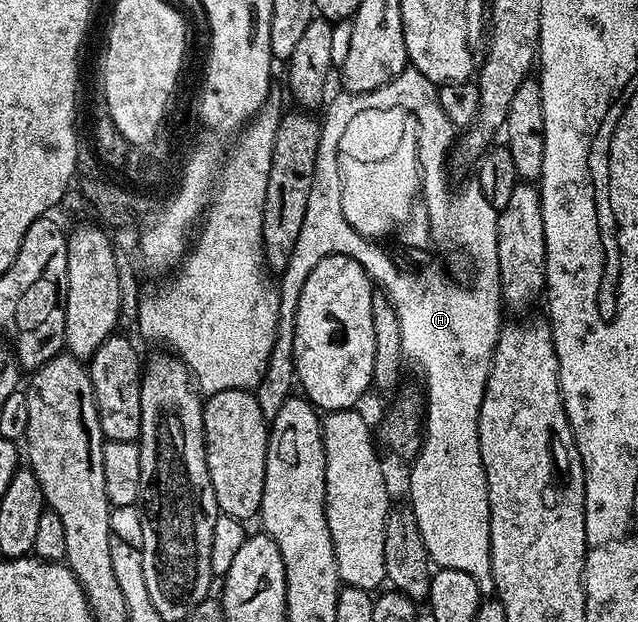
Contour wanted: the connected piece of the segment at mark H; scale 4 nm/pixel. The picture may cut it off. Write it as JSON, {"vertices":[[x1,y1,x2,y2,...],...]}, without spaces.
{"vertices":[[411,65,404,68,402,73,398,73,398,77,394,77,386,85,382,85,378,89,374,89,370,93,358,93,357,95,349,95,347,93,340,93,340,96,333,101,332,104,327,104,328,112,322,115,322,126,320,128,320,144,318,145,318,157,316,158,316,172,314,173,314,181,312,182,312,188,310,189,310,201,306,201,306,217,302,217,302,233,298,233,298,241,294,245,294,253,290,253,290,261,286,265,286,269,282,272,278,279,278,286,280,289,280,331,284,333,291,333,296,329,296,306,298,305,298,297,302,293,302,285,306,285,306,277,310,273,310,269,314,269,314,265,318,265,318,261,322,261,322,257,330,257,331,255,345,255,350,257,354,261,358,261,365,269,368,270,369,276,379,286,382,291,387,295,389,301,392,303,394,309,397,311,398,322,402,331,402,349,404,350,404,359,410,361,410,359,420,359,420,367,424,370,424,391,426,396,426,426,422,431,422,442,420,444,420,452,417,453,416,458,411,460,410,467,412,472,408,475,408,491,412,494,412,500,410,500,410,506,414,517,418,517,418,529,422,529,422,541,426,541,426,549,428,555,432,558,433,564,437,568,445,567,446,569,462,569,462,573,470,573,470,577,474,577,474,581,480,583,481,592,488,593,493,590,492,585,492,558,490,557,490,501,488,500,488,482,486,481,486,473,484,472,484,466,482,465,482,453,478,449,478,417,480,415,468,415,468,403,460,403,460,399,482,399,486,393,486,381,488,380,488,374,492,368,492,354,496,348,496,342,500,339,500,332,502,330,502,322,500,323,500,311,502,312,502,296,500,293,500,274,498,273,498,229,496,228,496,216,497,212,490,205,490,201,486,201,486,197,482,197,480,187,475,181,468,181,468,184,460,191,460,196,456,201,449,202,448,213,452,215,453,221,455,221,462,233,464,243,468,246,468,251,471,251,472,261,470,261,470,267,468,267,468,275,464,281,458,281,458,283,450,283,448,279,442,277,442,283,440,283,440,277,438,277,438,269,432,269,426,273,426,277,406,277,402,273,396,273,396,269,390,265,390,259,396,257,402,247,396,245,396,243,388,243,388,241,378,241,380,245,379,251,368,251,371,241,369,239,362,239,354,233,354,229,350,227,348,219,346,219,346,211,344,211,344,179,345,175,335,172,335,146,336,138,340,135,340,132,344,131,345,122,349,120,353,112,356,112,357,108,364,108,364,103,408,103,408,107,412,107,412,112,416,111,417,115,420,115,421,127,424,127,424,132,421,132,421,159,424,163,424,171,431,175,431,177,438,177,444,171,444,163,449,162,450,152,454,147,454,128,446,117,446,113,442,113,442,105,438,98,437,84,431,83,428,78,420,72,417,67]]}

